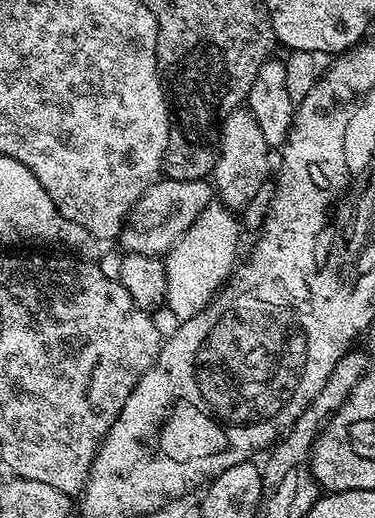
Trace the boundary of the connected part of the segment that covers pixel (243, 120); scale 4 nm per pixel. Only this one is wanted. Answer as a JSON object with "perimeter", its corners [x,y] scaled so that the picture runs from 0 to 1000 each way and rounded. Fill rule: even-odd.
{"perimeter":[[[651,207],[629,208],[616,222],[600,226],[584,247],[584,276],[587,293],[563,338],[563,353],[603,402],[651,405],[669,382],[680,382],[691,359],[720,346],[717,276],[712,266],[701,266],[701,251],[691,251],[691,236],[680,236],[672,218]]]}

